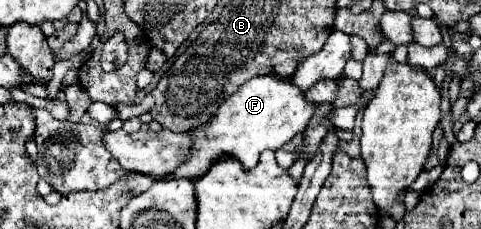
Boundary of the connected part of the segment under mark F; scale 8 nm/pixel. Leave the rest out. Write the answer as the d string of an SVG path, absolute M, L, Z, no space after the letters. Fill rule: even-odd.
M275 75L253 77L251 81L241 85L235 95L221 103L211 123L189 131L193 157L189 157L187 163L181 163L181 167L177 167L177 171L173 171L173 175L167 175L165 179L197 179L205 175L205 171L209 171L209 167L217 163L217 159L223 157L237 159L243 171L249 171L259 163L259 155L265 149L277 151L297 133L303 133L315 109L317 105L305 101L305 93L297 89L291 79L277 79Z

